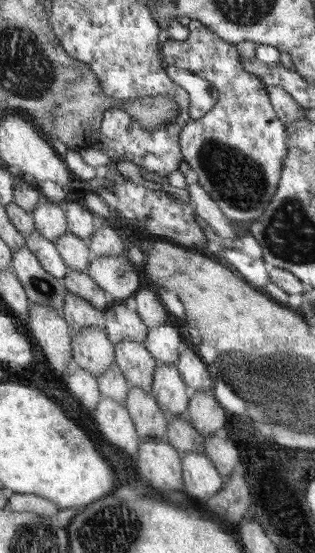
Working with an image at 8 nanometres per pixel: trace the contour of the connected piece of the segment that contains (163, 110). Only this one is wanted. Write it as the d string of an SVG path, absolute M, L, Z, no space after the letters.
M146 96L146 98L138 98L132 102L125 104L126 111L132 117L136 117L140 129L150 130L158 129L165 122L173 120L177 116L178 104L168 100L166 96Z

